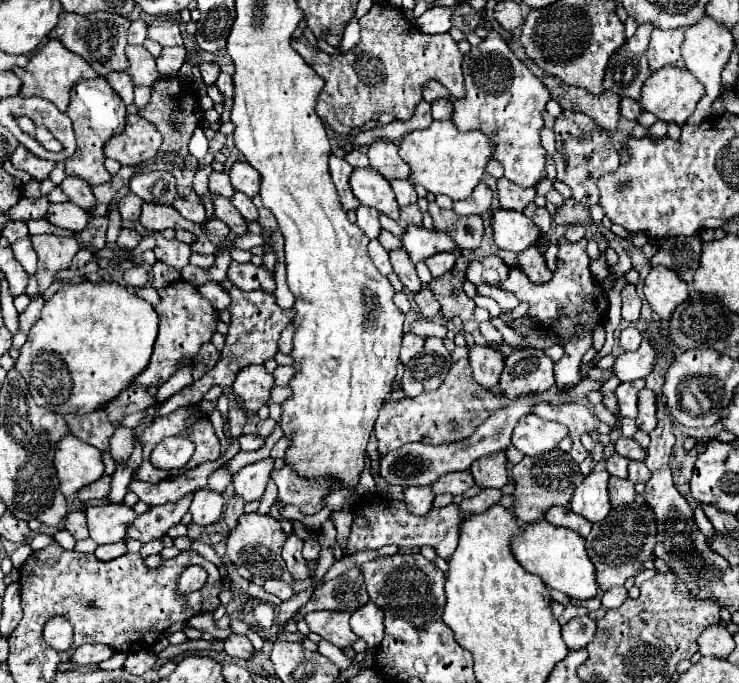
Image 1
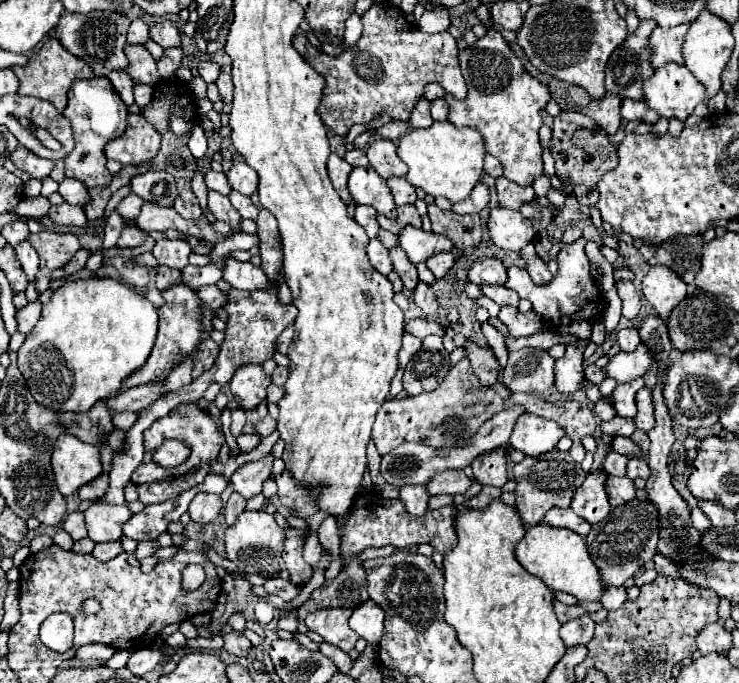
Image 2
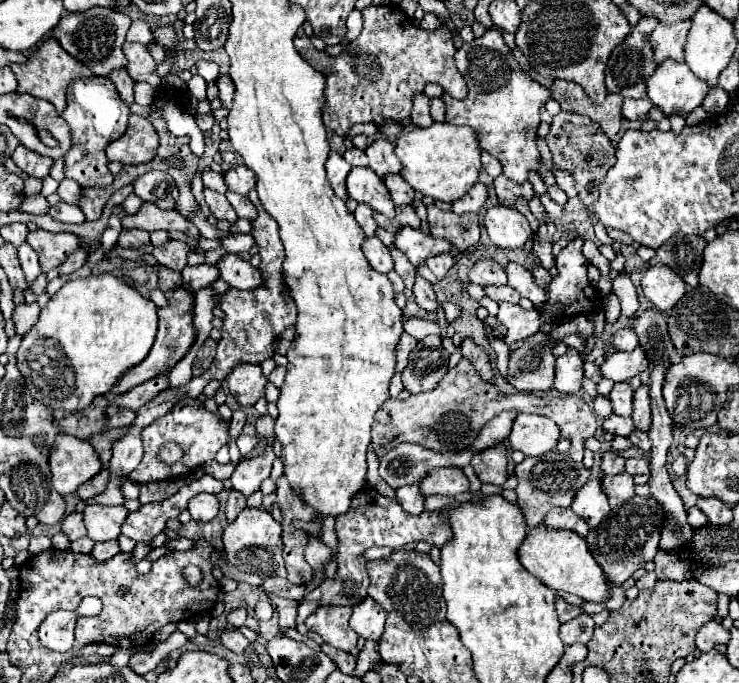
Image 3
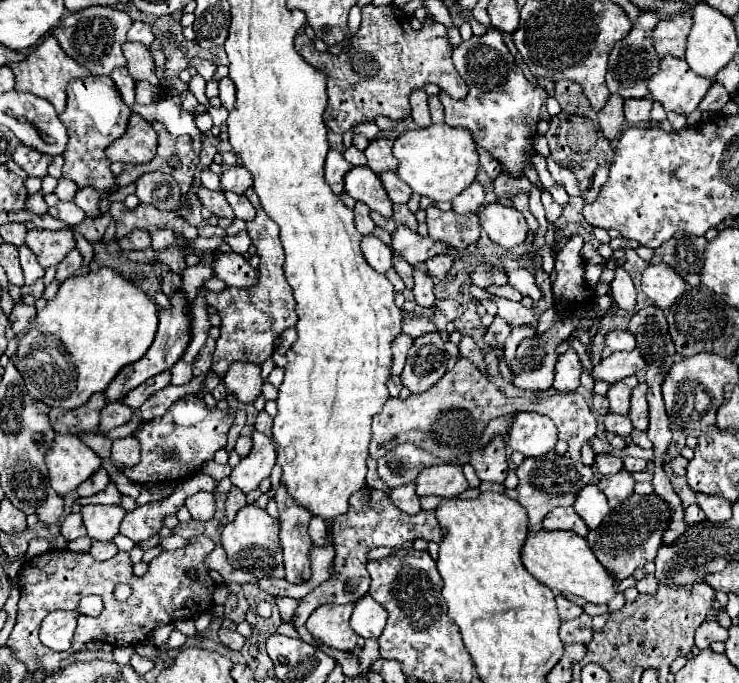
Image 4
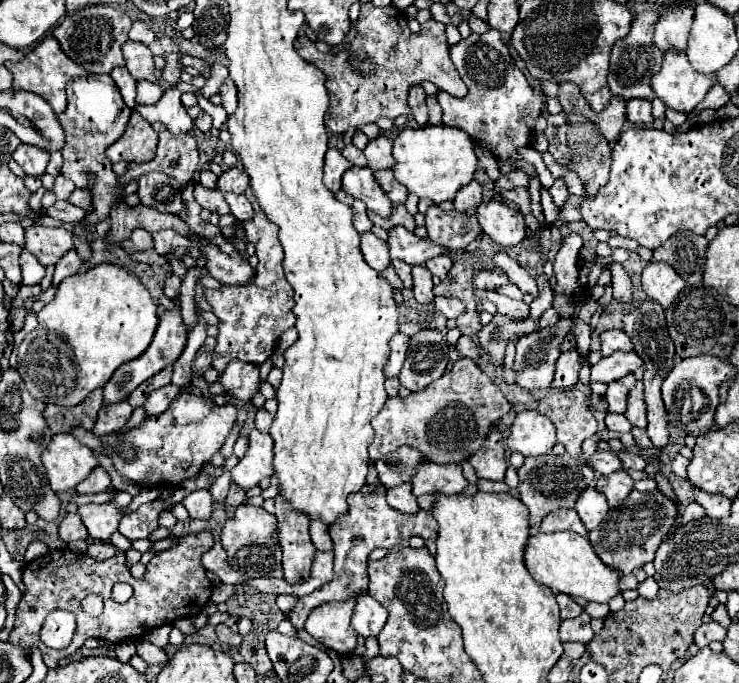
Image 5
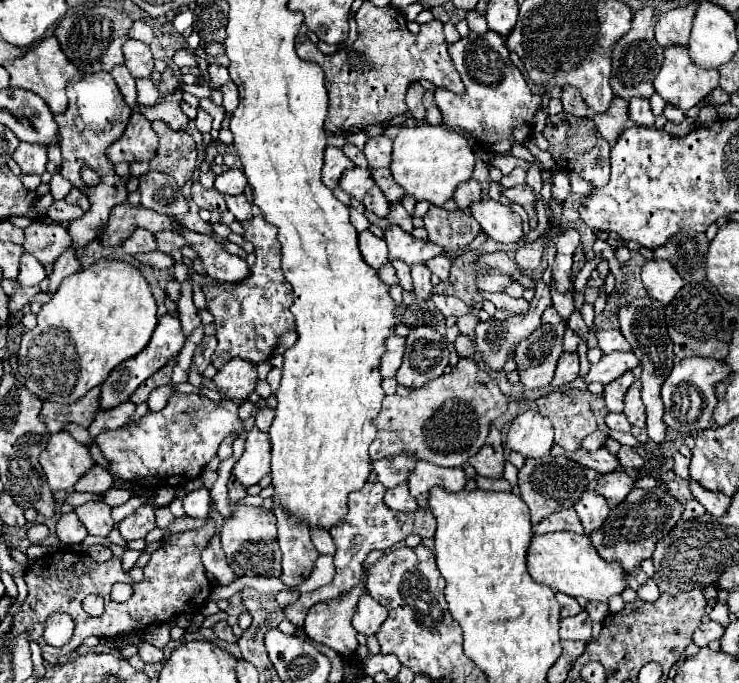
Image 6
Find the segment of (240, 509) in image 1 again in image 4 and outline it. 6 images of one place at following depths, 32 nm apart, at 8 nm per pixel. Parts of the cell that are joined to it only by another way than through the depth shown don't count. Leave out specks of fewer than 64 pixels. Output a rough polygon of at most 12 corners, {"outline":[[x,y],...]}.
{"outline":[[232,486],[226,498],[226,518],[246,506],[246,496]]}

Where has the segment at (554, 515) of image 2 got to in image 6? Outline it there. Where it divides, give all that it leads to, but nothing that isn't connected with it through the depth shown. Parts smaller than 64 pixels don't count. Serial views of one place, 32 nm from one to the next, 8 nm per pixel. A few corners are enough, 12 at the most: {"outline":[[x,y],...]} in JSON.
{"outline":[[574,508],[546,516],[538,534],[570,530],[584,534],[582,522]]}

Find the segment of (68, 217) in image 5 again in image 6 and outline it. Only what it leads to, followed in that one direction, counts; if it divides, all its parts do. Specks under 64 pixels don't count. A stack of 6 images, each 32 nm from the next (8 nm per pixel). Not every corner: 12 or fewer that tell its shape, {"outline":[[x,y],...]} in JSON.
{"outline":[[66,200],[54,202],[46,216],[56,222],[78,220],[84,210],[68,204]]}

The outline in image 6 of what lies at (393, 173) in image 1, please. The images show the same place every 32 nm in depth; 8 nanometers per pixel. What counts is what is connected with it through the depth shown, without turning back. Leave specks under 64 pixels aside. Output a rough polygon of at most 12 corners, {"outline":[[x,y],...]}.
{"outline":[[368,138],[364,150],[370,168],[392,164],[392,140]]}

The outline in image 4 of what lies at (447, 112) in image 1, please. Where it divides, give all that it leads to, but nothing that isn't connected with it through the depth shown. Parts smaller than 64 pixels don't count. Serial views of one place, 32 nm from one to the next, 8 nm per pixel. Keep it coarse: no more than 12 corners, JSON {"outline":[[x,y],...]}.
{"outline":[[438,96],[430,102],[432,122],[444,120],[444,108]]}

